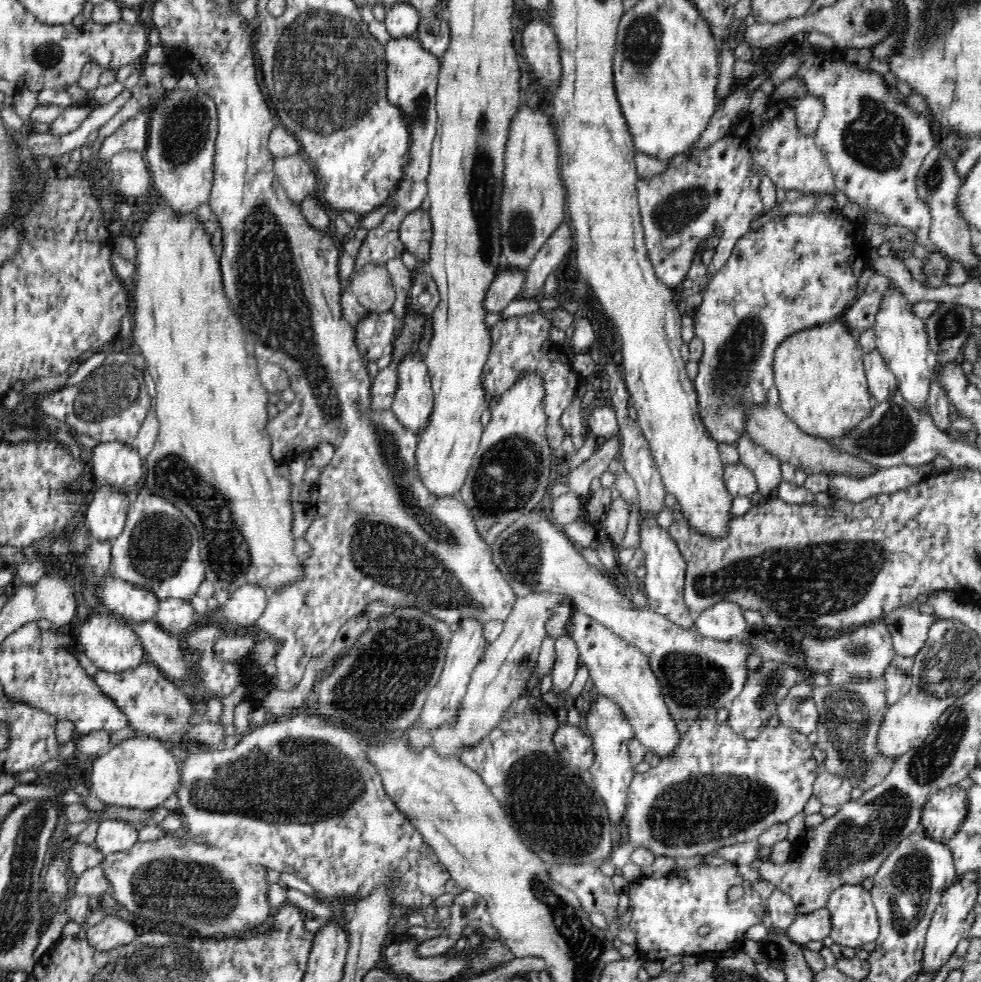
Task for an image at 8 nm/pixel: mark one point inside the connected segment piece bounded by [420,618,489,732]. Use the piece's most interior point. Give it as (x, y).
(466, 648)

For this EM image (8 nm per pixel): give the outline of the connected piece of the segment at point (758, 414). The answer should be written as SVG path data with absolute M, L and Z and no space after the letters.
M768 404L758 406L746 416L746 433L749 438L758 445L764 447L781 462L794 464L796 468L802 468L807 474L826 473L830 478L836 475L856 475L861 474L864 478L873 475L880 468L871 466L861 458L850 456L847 452L838 450L836 446L828 444L826 439L816 438L805 434L800 428L789 420L780 408L773 408Z

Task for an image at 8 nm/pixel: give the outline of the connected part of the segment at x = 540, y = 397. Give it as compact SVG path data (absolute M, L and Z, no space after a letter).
M533 372L520 376L516 380L516 384L506 394L502 394L497 402L490 407L490 423L484 427L481 444L475 452L470 470L458 495L466 503L476 527L478 527L478 533L488 543L490 550L492 550L495 538L504 528L518 517L535 511L547 496L552 456L547 438L546 390L543 380L540 378L538 374L533 374Z

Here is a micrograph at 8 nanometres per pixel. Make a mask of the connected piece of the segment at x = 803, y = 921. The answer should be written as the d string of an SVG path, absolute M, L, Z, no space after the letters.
M825 907L808 915L797 916L784 933L795 943L803 945L816 942L816 940L824 940L826 936L829 936L830 930L831 917Z

